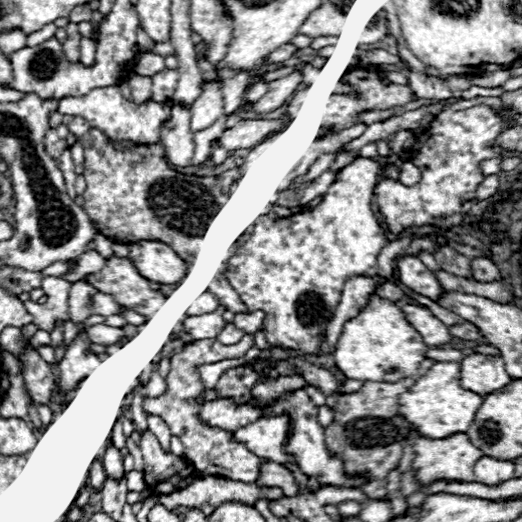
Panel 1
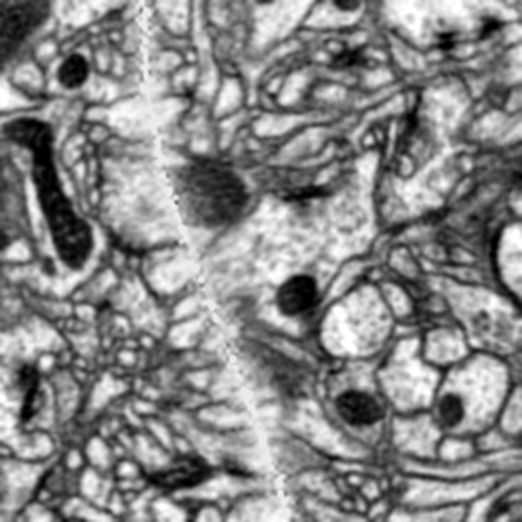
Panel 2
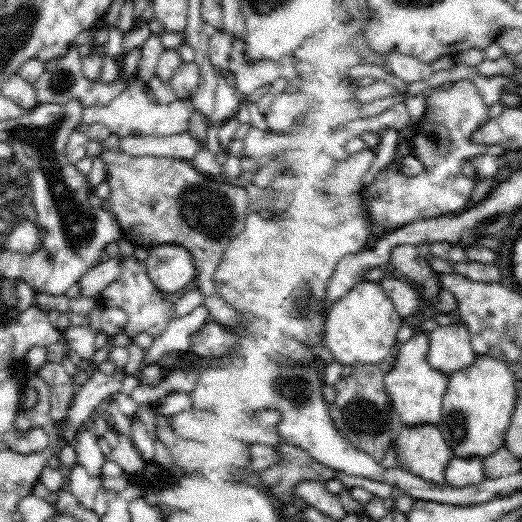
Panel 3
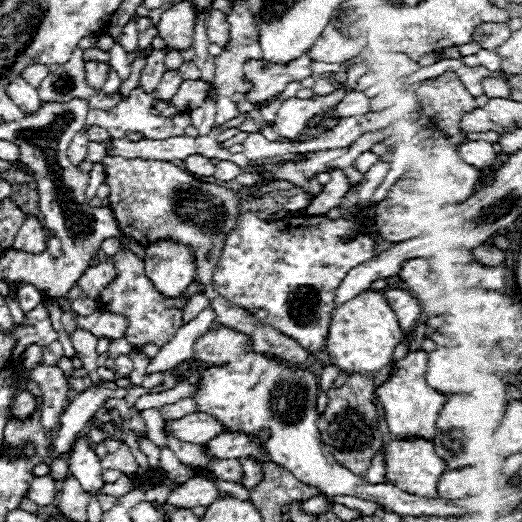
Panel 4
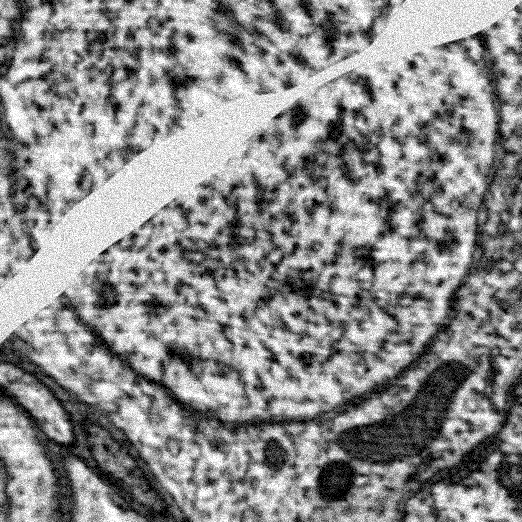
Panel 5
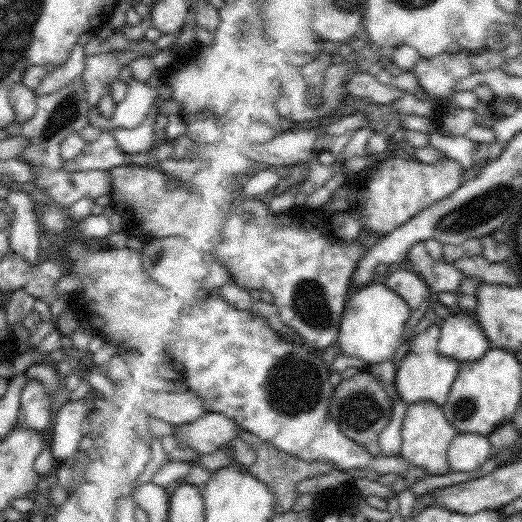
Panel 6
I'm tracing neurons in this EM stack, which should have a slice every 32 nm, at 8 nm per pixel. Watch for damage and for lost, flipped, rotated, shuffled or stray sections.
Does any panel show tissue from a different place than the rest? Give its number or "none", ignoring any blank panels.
5

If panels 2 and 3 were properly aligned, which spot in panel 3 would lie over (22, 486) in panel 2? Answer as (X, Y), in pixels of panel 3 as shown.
(19, 480)

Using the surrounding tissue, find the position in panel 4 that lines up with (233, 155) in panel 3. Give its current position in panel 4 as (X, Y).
(229, 158)

